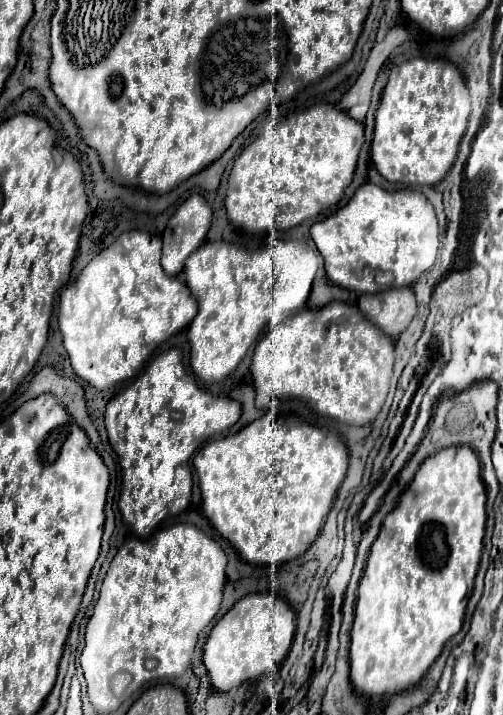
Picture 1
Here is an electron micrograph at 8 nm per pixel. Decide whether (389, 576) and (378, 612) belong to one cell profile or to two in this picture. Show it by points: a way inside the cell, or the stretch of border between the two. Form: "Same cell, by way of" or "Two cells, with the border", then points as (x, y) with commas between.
Same cell, by way of (385, 594), (375, 610)

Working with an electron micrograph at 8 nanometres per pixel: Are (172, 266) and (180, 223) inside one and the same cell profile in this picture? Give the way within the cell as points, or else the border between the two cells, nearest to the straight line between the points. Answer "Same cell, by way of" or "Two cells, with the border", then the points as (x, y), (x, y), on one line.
Same cell, by way of (174, 245)

